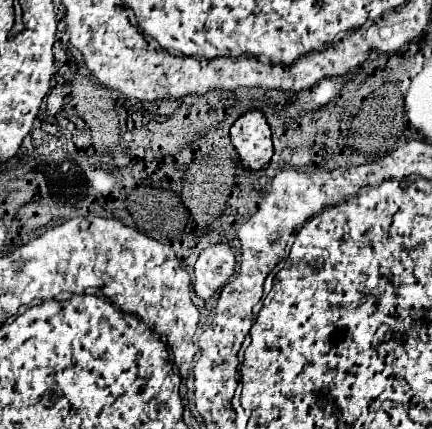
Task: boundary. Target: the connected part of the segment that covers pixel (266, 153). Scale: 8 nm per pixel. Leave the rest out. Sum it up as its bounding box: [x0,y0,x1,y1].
[230,110,274,170]

